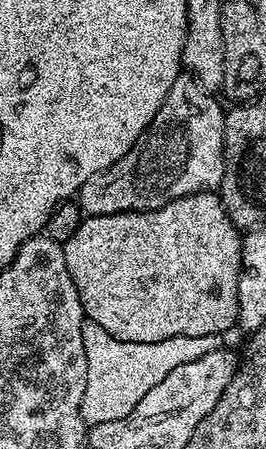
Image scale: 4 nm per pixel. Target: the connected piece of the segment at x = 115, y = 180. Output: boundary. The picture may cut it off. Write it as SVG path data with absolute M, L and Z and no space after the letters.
M189 75L175 76L172 83L172 91L166 93L164 103L160 103L160 107L156 111L156 115L151 117L150 126L140 135L140 139L134 141L134 146L126 150L123 157L120 157L116 163L112 163L107 169L100 173L94 173L92 179L87 181L78 188L76 194L76 204L83 214L87 217L95 217L96 215L116 215L117 213L132 213L135 211L145 211L147 209L159 209L164 203L168 203L177 197L183 197L189 193L201 193L203 191L214 191L221 186L222 175L224 173L224 123L226 115L223 106L218 106L218 101L213 92L207 91L198 84L196 78Z

